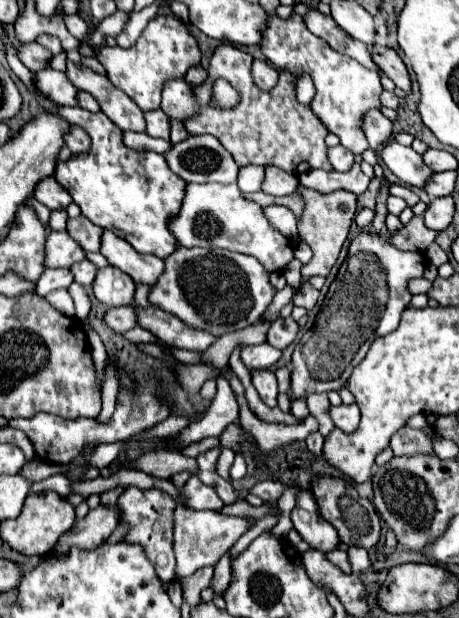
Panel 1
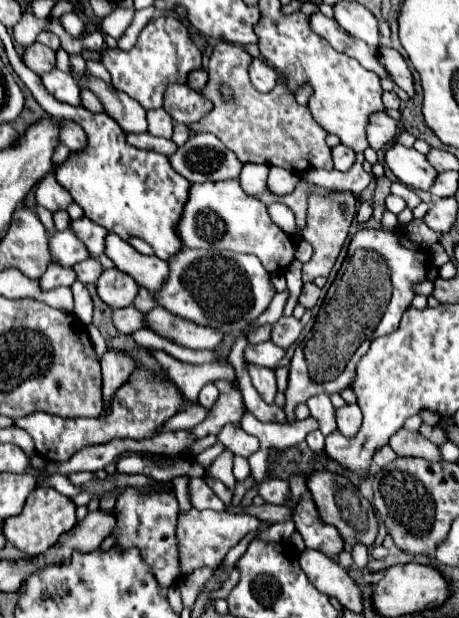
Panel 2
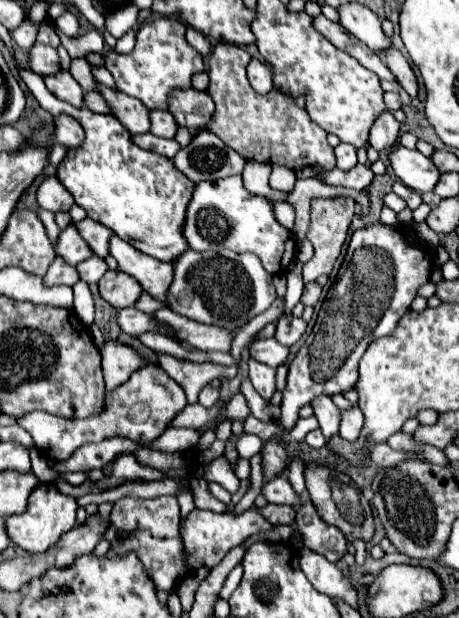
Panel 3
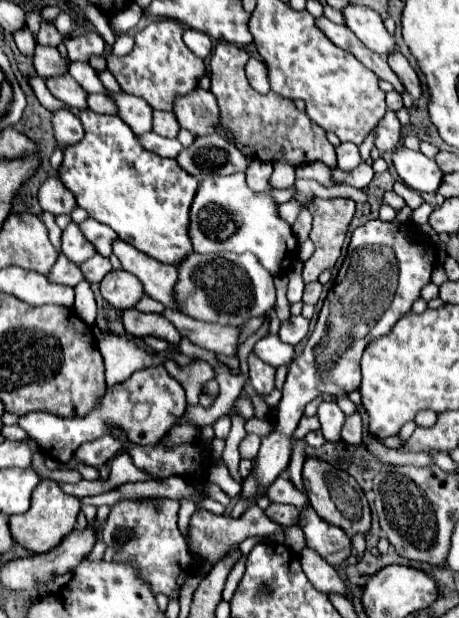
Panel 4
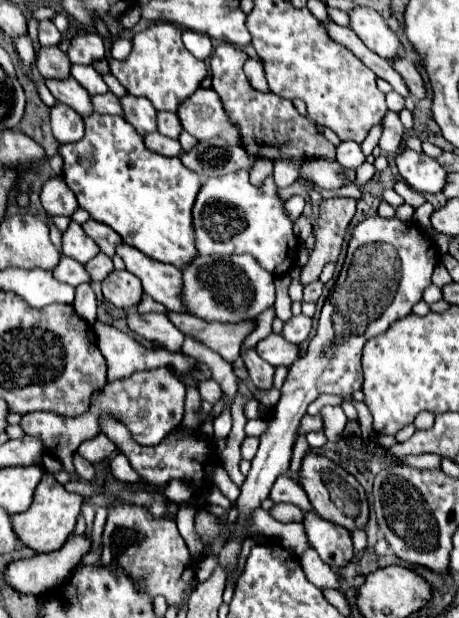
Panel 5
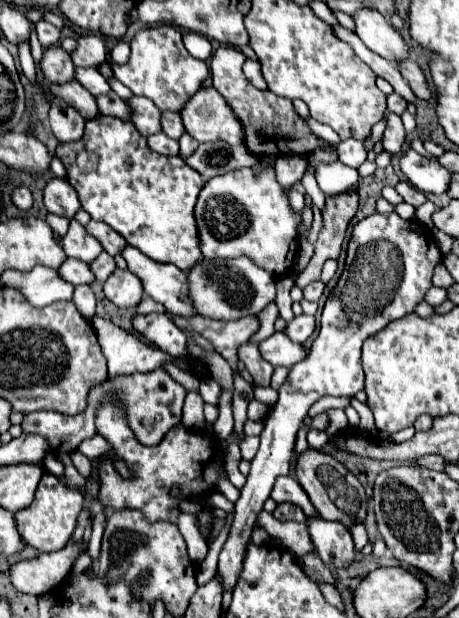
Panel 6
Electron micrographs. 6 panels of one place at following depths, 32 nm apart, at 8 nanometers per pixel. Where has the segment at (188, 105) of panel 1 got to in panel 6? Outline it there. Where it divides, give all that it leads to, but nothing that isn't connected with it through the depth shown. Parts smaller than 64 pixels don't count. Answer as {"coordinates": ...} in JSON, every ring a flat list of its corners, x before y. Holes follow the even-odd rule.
{"coordinates":[[200,88,180,110,182,124,198,142,224,140,232,146,242,144,242,128,228,104,214,88]]}

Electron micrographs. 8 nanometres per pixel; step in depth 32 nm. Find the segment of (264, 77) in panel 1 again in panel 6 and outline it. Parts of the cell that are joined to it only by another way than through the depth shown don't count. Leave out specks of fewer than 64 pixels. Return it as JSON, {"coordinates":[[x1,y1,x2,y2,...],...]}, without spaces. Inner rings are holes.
{"coordinates":[[246,60,244,62,244,74,246,74,246,78,256,86,256,88,260,88,260,90,266,90,267,84,262,78,262,72,260,72,260,62,258,60]]}

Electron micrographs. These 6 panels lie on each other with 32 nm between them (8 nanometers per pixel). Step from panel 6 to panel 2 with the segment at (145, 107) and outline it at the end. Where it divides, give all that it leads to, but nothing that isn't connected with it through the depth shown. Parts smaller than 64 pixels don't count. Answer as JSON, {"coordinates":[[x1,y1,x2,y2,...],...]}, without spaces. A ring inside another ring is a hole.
{"coordinates":[[70,68,70,74,80,88,88,88,90,92,94,92,98,96,106,114,112,120,116,120,118,126,124,128,124,132,146,132,146,128,148,128,146,110,140,108,140,104,136,104,136,100,132,100,124,92,116,90,114,86,110,86,108,82,104,82,92,74,76,76,72,72,72,68]]}

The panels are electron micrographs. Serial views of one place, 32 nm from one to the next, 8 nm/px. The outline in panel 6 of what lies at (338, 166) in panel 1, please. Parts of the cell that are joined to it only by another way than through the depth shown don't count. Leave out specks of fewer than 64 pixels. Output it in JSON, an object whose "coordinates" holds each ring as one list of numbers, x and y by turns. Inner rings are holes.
{"coordinates":[[344,140,336,146,338,160,350,168,358,168,366,160,366,152,360,140]]}

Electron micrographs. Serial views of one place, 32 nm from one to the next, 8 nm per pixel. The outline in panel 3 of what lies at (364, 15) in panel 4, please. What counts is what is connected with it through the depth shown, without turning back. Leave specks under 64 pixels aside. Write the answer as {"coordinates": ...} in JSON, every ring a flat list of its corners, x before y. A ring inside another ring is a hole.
{"coordinates":[[344,2,338,6,338,16,340,24,376,54,382,54,382,50,390,46,390,42,386,42,386,36,382,32,380,18,370,8,358,2]]}

